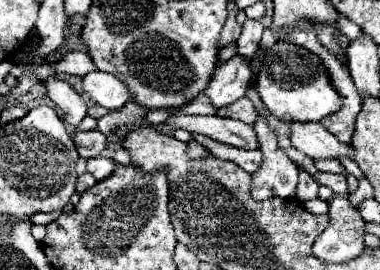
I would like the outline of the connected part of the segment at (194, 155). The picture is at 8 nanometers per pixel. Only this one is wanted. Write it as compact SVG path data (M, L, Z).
M188 142L188 158L190 160L202 160L202 158L208 158L210 156L210 150L198 142Z

